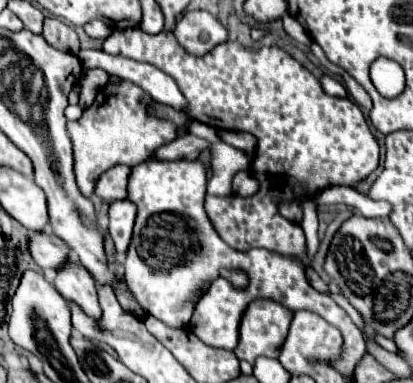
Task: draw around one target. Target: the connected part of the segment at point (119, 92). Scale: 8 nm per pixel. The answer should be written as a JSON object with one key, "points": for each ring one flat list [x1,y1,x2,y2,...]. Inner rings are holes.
{"points":[[119,79,117,83,107,85,97,93,93,105,83,111,81,119,67,123,67,131,69,131,69,137,73,141,73,153,75,153,77,185,87,197,95,191,95,183,101,177,101,173,105,173,107,169,111,169,111,167,115,167,119,163,129,165,129,167,139,165,139,163,147,161,161,145,167,145,177,137,177,125,173,121,169,121,169,119,161,119,161,117,151,115,149,113,151,105,153,105,153,99,151,99,151,95,147,91,143,91,139,85,135,85,131,81]]}

